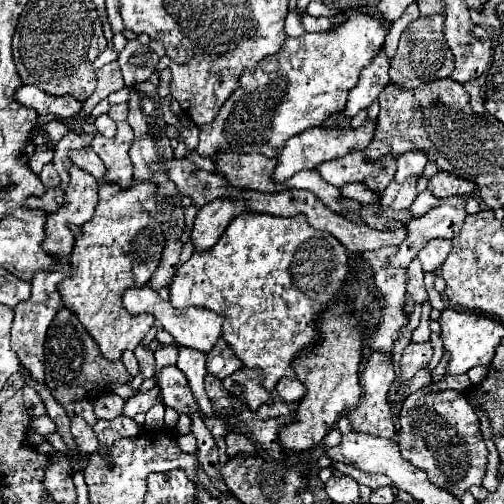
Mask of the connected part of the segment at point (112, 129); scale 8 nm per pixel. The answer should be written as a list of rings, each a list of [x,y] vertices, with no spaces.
[[[104,113],[104,115],[98,115],[94,119],[94,125],[98,127],[98,133],[104,135],[104,137],[114,137],[116,135],[116,123]]]

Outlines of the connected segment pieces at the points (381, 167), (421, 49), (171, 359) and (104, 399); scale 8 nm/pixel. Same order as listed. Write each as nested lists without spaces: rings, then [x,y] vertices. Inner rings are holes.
[[[354,151],[350,155],[344,155],[342,159],[332,159],[330,163],[322,163],[322,167],[316,169],[324,181],[336,187],[362,181],[374,191],[384,191],[394,177],[396,159],[384,157],[380,161],[364,161],[362,151]]]
[[[444,15],[434,17],[418,17],[410,23],[398,43],[398,51],[390,65],[390,81],[402,87],[418,87],[422,83],[450,77],[454,71],[454,55],[444,39]]]
[[[160,345],[156,351],[156,373],[160,373],[160,369],[168,367],[168,365],[176,365],[178,359],[178,349],[174,345]]]
[[[106,393],[98,399],[94,399],[94,413],[98,419],[114,419],[118,415],[122,415],[122,407],[124,407],[124,399],[120,399],[114,393]]]

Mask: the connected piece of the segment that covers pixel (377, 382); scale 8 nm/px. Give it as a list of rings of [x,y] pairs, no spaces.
[[[372,353],[360,375],[360,387],[362,387],[360,405],[350,409],[347,414],[356,431],[388,439],[394,435],[390,403],[386,399],[392,381],[394,381],[392,361],[382,353]]]

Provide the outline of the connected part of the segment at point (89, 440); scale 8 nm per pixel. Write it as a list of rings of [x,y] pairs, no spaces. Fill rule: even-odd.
[[[72,417],[72,437],[76,441],[80,455],[92,455],[98,449],[98,439],[92,431],[92,427],[82,417]]]

